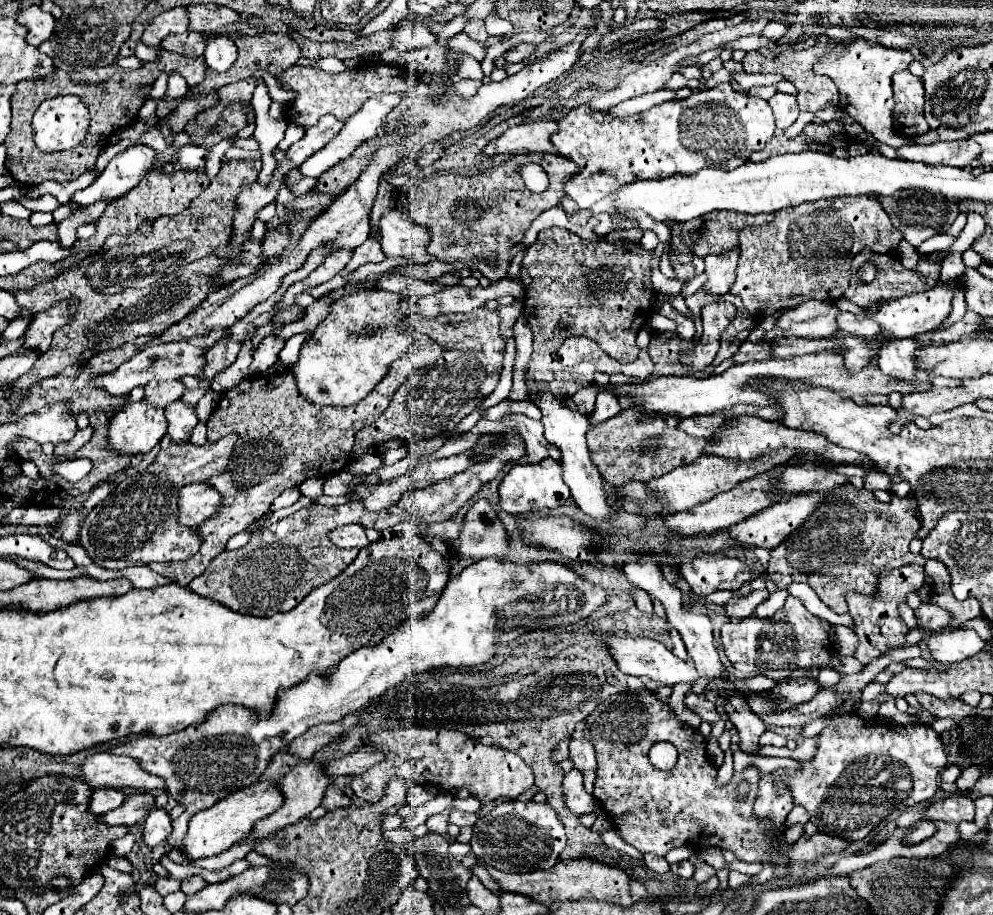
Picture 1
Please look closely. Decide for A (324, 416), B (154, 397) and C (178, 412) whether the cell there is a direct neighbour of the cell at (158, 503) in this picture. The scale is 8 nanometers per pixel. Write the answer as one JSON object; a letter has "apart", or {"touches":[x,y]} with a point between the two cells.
{"A":{"touches":[231,453]},"B":"apart","C":{"touches":[181,442]}}

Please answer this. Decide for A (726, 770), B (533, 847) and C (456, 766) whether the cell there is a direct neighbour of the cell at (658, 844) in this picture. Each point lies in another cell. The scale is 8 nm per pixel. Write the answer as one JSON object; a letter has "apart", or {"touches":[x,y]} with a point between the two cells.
{"A":{"touches":[725,783]},"B":"apart","C":"apart"}

